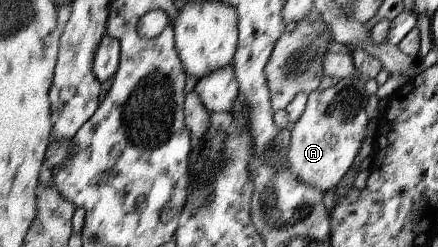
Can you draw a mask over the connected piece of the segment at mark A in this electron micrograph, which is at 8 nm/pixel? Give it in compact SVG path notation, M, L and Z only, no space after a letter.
M363 78L341 79L325 90L308 94L302 117L291 131L288 146L288 168L297 180L326 193L337 186L337 182L351 168L355 156L359 154L361 142L367 132L367 112L369 94L363 88Z

